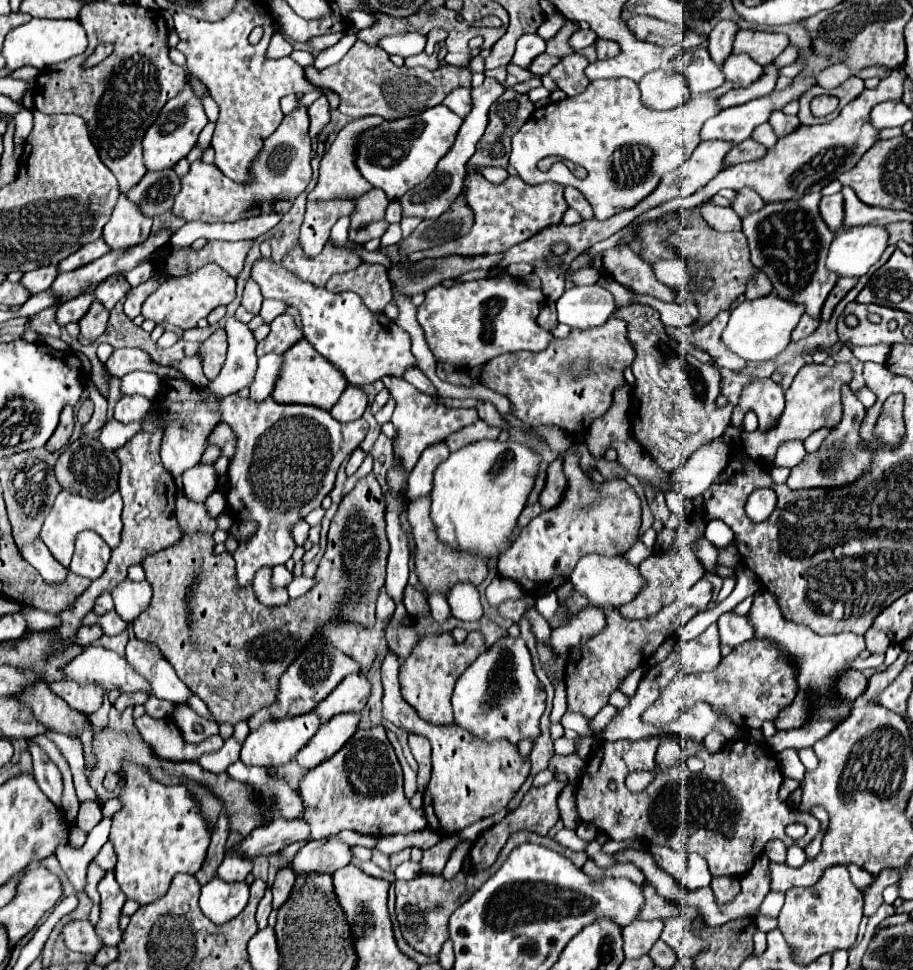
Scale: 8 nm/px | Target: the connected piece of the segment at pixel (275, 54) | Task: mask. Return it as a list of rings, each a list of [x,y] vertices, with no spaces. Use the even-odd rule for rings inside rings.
[[[274,34],[272,40],[270,40],[270,46],[266,50],[266,56],[268,58],[284,58],[284,56],[290,56],[292,52],[292,46],[288,44],[288,40],[282,36],[282,34]]]

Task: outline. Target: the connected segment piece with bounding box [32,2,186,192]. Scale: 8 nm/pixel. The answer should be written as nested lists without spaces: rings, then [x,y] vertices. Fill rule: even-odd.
[[[96,2],[96,14],[90,8],[94,6],[84,6],[78,16],[84,30],[92,34],[86,52],[40,72],[32,92],[34,108],[46,114],[70,112],[82,116],[100,160],[112,170],[120,190],[128,192],[146,174],[140,146],[142,136],[154,124],[164,104],[184,88],[186,68],[170,62],[168,26],[156,10],[142,8],[140,4],[112,6],[108,2]],[[98,44],[112,44],[112,54],[92,68],[84,68],[82,62]]]

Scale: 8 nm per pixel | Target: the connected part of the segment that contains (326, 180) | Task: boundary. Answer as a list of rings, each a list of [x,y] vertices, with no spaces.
[[[364,116],[358,120],[352,120],[350,124],[346,124],[340,134],[336,136],[336,140],[330,144],[328,152],[324,154],[322,162],[320,162],[320,178],[316,188],[308,194],[308,202],[316,202],[316,200],[330,200],[330,198],[360,198],[362,194],[366,194],[368,190],[372,190],[372,184],[362,178],[360,170],[356,170],[356,142],[360,140],[360,136],[364,132],[368,132],[370,128],[376,128],[380,122],[384,122],[384,118],[380,116]]]

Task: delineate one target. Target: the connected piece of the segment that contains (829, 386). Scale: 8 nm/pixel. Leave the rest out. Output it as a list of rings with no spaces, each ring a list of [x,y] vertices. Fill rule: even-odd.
[[[834,364],[834,366],[804,366],[792,386],[786,390],[786,408],[778,420],[778,424],[768,432],[742,432],[742,442],[752,456],[752,460],[762,464],[772,464],[776,450],[782,442],[788,440],[806,440],[814,430],[828,426],[834,428],[842,418],[842,406],[840,406],[840,386],[844,382],[850,382],[852,368],[848,364]]]

